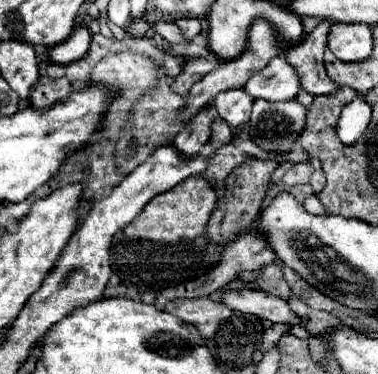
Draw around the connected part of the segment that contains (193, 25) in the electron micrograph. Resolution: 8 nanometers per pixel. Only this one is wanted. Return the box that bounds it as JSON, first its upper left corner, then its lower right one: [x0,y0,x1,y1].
[174,17,202,41]

